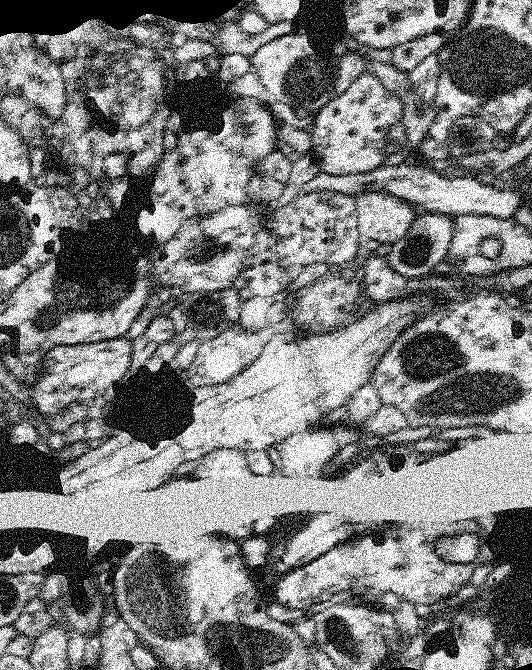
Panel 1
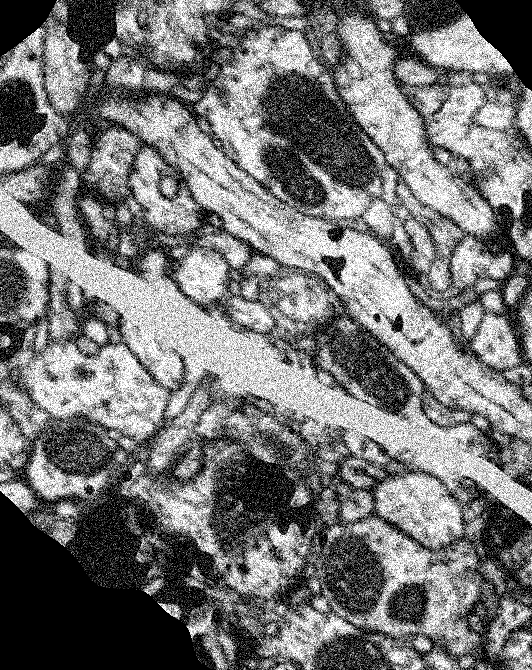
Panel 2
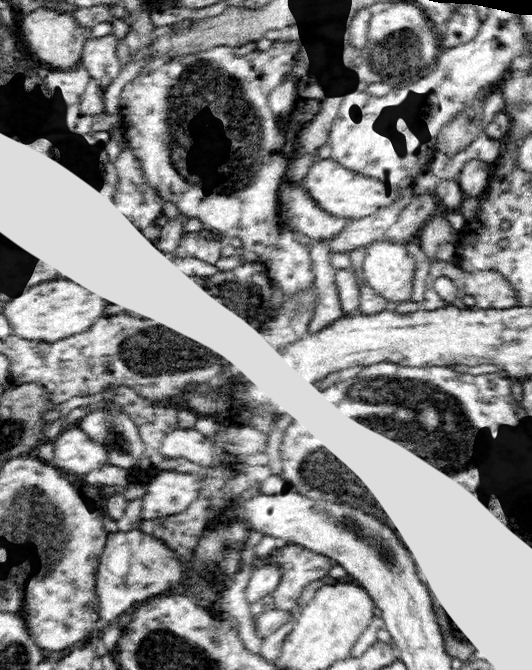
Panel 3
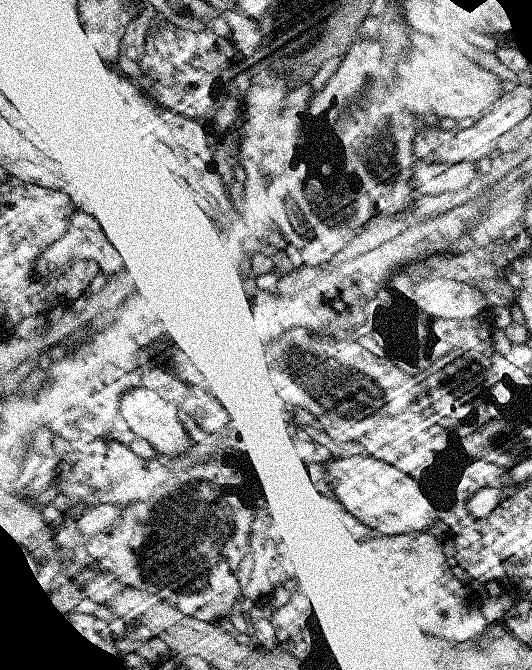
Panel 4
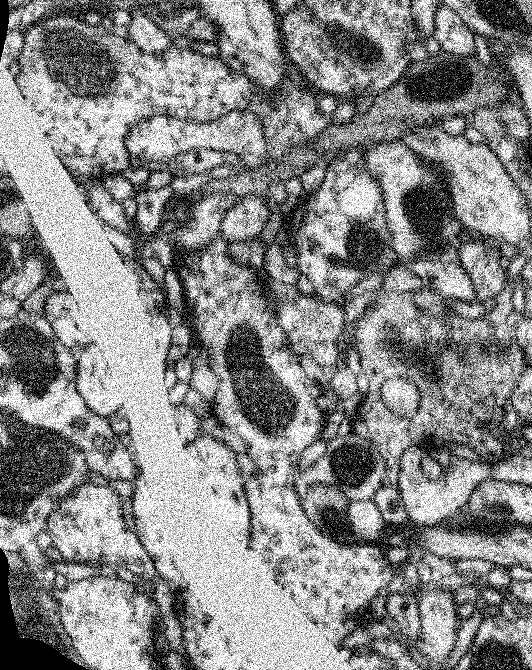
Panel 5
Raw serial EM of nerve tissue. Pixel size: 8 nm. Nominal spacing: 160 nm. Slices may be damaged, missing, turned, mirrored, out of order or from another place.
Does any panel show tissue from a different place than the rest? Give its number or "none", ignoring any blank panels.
none

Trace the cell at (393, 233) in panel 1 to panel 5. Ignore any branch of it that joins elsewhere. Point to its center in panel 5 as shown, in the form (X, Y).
(243, 221)

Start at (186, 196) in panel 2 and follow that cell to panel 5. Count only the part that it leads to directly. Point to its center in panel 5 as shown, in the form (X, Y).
(160, 139)

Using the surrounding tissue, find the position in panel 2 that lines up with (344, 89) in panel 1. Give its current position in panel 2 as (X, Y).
(73, 416)

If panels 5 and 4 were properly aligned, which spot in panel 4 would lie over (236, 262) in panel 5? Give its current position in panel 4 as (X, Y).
(249, 282)

